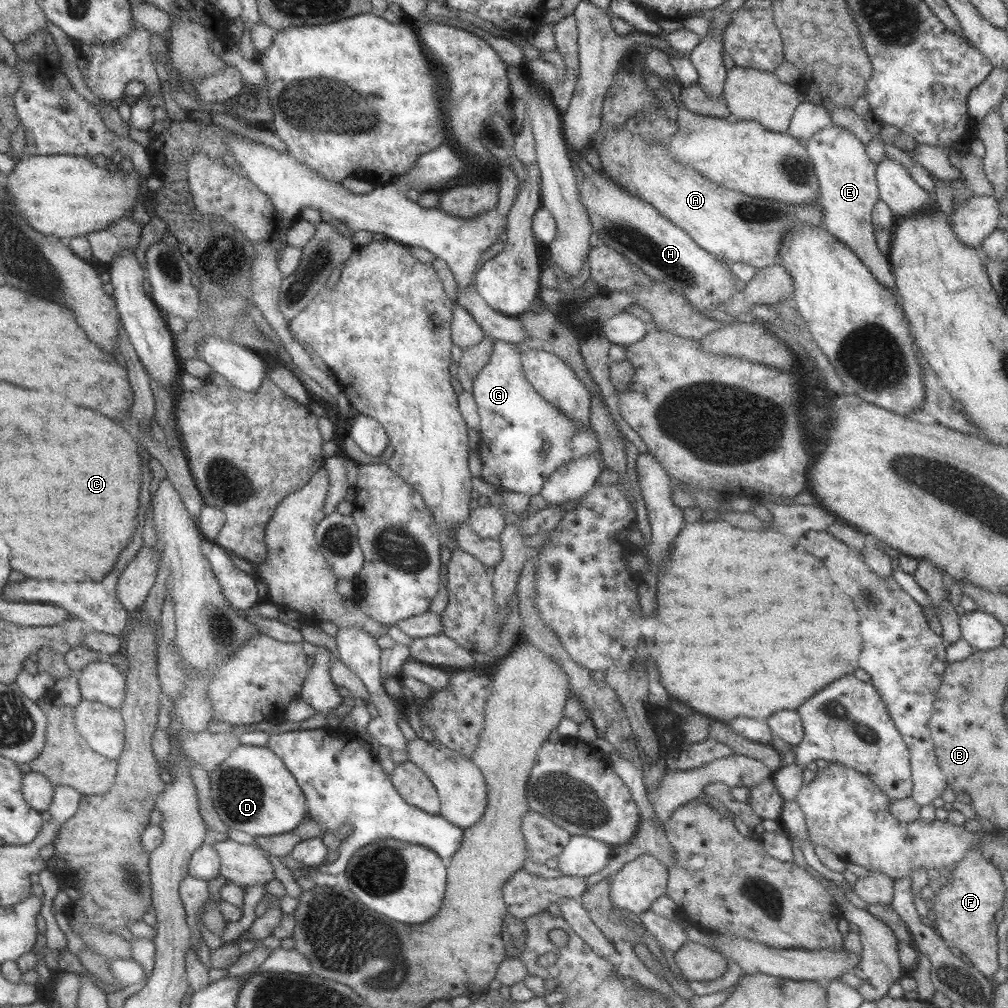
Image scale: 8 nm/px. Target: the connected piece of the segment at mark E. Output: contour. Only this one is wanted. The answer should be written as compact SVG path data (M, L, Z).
M829 124L807 138L805 148L819 184L818 201L823 213L822 227L850 248L871 275L888 288L890 296L899 301L894 277L889 269L890 260L879 251L874 239L870 216L879 196L874 173L875 163L867 157L864 146L849 130Z

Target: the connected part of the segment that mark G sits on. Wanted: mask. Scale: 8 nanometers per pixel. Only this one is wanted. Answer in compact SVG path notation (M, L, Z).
M496 340L487 364L473 381L472 395L480 418L481 442L477 448L482 461L480 478L499 492L511 491L529 497L539 494L545 480L559 465L600 451L591 426L577 426L531 388L521 372L521 352L516 347Z

